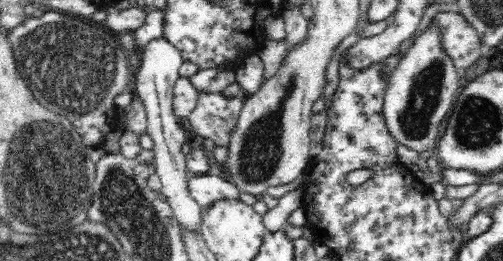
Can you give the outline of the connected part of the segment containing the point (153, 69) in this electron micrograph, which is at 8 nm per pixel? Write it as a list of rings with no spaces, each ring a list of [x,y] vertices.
[[[161,36],[160,39],[152,40],[140,54],[142,60],[137,74],[136,93],[139,94],[147,113],[149,121],[147,134],[154,141],[154,171],[161,180],[159,195],[171,208],[174,218],[180,223],[181,227],[189,234],[199,236],[199,238],[204,240],[204,235],[202,235],[204,210],[191,196],[189,183],[192,174],[189,173],[187,167],[187,155],[183,152],[183,145],[189,140],[185,129],[179,125],[180,119],[175,114],[175,107],[172,101],[174,84],[180,77],[179,69],[184,62],[183,55],[179,49],[171,46],[164,39],[164,36]]]

